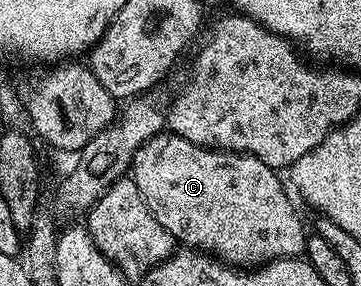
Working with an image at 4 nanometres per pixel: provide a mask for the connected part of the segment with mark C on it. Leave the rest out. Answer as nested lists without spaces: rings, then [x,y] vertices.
[[[163,130],[148,142],[141,144],[136,150],[132,165],[132,179],[136,182],[148,210],[152,210],[152,214],[156,214],[156,222],[160,222],[160,226],[164,226],[164,230],[168,230],[179,245],[196,248],[200,252],[205,252],[221,260],[223,264],[239,270],[253,270],[263,264],[270,264],[273,260],[298,258],[305,253],[308,229],[302,225],[302,220],[298,217],[298,212],[294,209],[294,204],[290,201],[290,196],[286,193],[286,188],[282,185],[282,180],[278,176],[281,175],[275,169],[270,168],[264,162],[260,162],[254,156],[202,148],[198,144],[188,142],[188,138],[180,138],[169,130]]]

